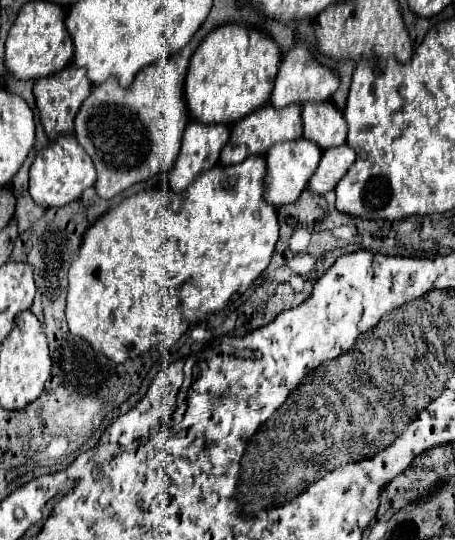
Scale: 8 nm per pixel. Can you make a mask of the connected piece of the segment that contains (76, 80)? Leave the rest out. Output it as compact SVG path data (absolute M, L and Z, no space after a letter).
M68 65L54 75L40 77L40 79L34 81L36 107L38 107L38 113L40 113L40 121L44 125L44 131L50 139L56 139L62 133L72 133L74 115L78 113L82 101L90 95L90 87L92 87L92 83L86 77L86 69L80 69L76 65Z

